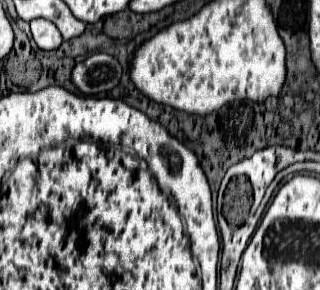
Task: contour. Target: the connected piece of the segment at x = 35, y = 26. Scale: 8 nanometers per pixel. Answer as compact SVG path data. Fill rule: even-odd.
M32 19L30 21L30 31L40 49L56 49L64 41L60 31L48 21L48 19Z

